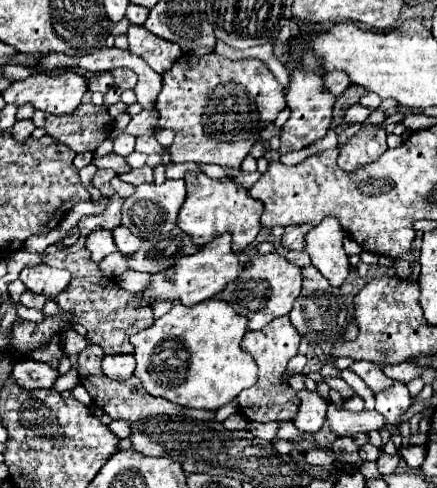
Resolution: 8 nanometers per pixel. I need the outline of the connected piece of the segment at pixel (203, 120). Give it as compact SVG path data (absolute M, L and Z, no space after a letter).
M216 53L204 57L182 55L170 71L162 75L164 87L156 99L158 125L160 129L172 129L176 133L174 143L168 147L174 163L194 161L194 163L216 163L226 167L240 167L242 159L248 155L250 147L258 141L260 131L276 119L276 115L286 107L284 89L270 73L270 69L260 59L240 59L228 61Z

